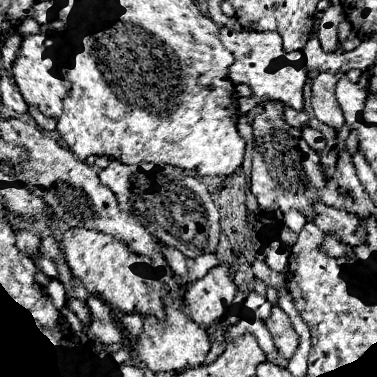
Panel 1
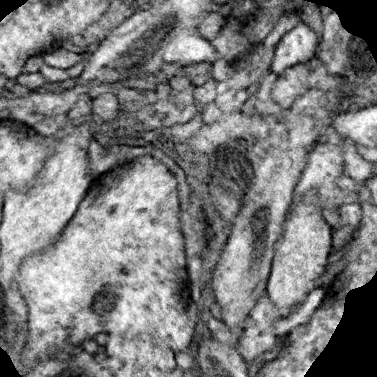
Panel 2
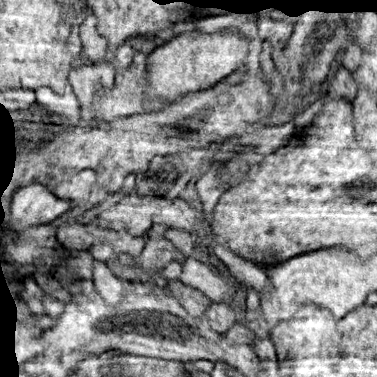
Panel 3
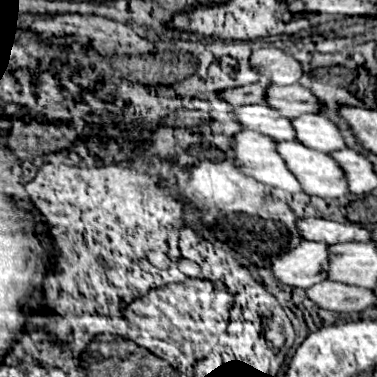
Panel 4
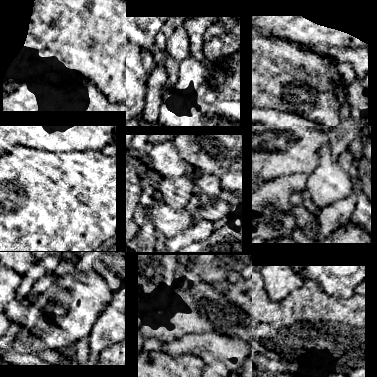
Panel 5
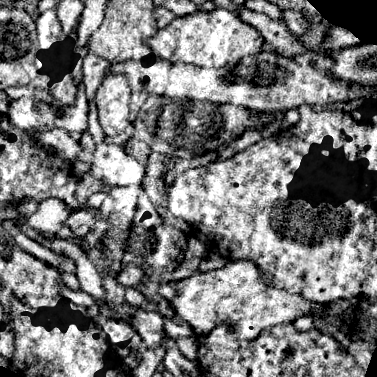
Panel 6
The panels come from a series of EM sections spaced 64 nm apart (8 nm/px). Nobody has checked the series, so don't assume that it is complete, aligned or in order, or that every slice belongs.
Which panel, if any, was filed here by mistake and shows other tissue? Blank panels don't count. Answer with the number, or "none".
4

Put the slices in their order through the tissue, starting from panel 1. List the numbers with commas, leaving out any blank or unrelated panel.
1, 6, 2, 3, 5

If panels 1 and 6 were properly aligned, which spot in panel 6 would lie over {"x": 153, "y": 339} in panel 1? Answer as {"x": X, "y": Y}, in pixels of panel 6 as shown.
{"x": 133, "y": 21}

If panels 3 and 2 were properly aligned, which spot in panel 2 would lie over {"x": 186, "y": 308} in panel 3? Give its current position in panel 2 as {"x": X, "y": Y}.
{"x": 129, "y": 89}

